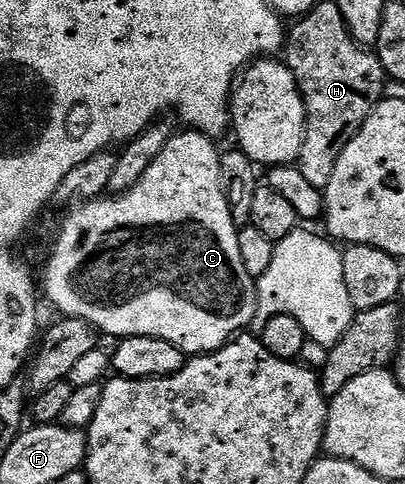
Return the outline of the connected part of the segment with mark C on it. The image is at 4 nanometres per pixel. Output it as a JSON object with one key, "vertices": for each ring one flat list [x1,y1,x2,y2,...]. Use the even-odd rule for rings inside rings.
{"vertices":[[188,129,187,134,176,133,165,144,165,148,161,152,161,156,157,156,157,160,153,160,153,164,149,164,149,168,145,172,145,176,141,176,141,180,133,187,125,191,125,193,118,196,100,196,93,202,84,202,76,205,74,208,68,209,67,214,63,218,63,223,59,226,59,235,55,238,55,243,51,246,51,255,47,258,47,263,43,266,43,282,41,278,41,290,47,293,47,298,56,306,60,311,60,315,68,318,80,318,89,323,90,326,94,326,96,331,100,335,106,336,106,334,112,334,115,340,122,340,125,338,132,338,133,336,153,336,154,338,160,338,161,340,169,340,169,344,173,344,177,348,181,348,184,355,187,356,202,356,204,354,212,354,214,350,220,350,226,342,232,341,240,332,246,331,250,327,253,316,255,315,255,304,257,301,257,282,249,276,249,272,245,272,245,263,241,261,241,244,239,243,239,230,233,224,233,216,231,215,231,209,227,203,227,194,223,191,223,179,219,176,219,160,221,157,221,150,218,150,216,143,212,139,208,138,205,134,200,134,199,131]]}

